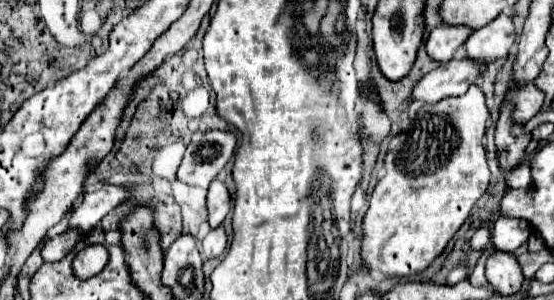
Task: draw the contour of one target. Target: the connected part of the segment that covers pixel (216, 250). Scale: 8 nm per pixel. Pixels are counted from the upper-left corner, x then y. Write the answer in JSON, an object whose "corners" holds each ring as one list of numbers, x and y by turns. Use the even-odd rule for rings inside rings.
{"corners":[[213,228,203,240,201,240,201,256,203,258,219,258,225,252,227,246,227,234,225,228]]}

